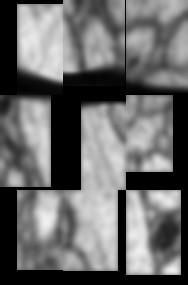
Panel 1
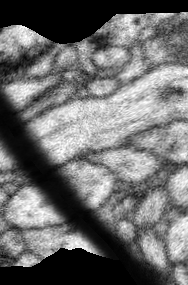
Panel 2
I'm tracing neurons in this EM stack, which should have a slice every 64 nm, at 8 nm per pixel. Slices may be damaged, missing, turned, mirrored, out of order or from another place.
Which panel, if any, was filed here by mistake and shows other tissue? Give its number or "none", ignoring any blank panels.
none

